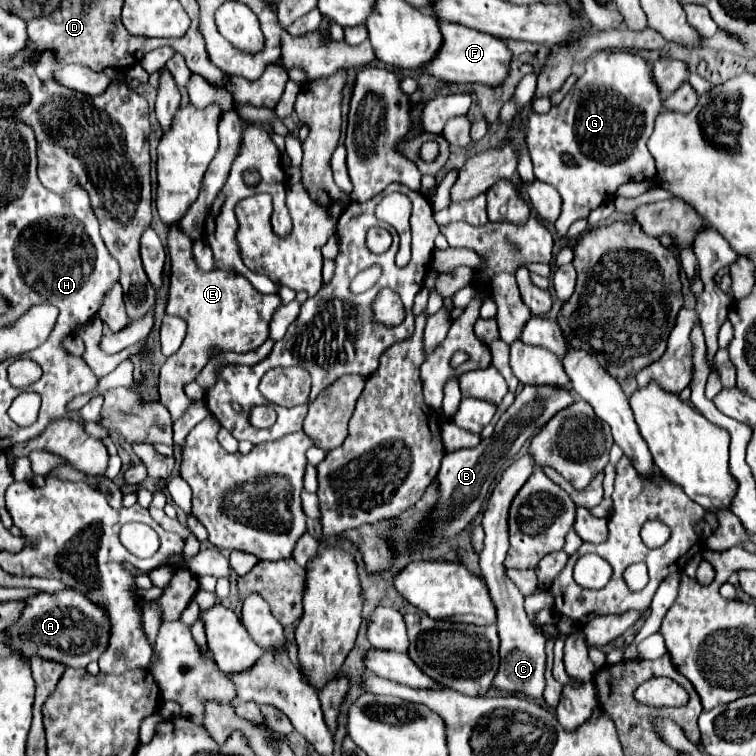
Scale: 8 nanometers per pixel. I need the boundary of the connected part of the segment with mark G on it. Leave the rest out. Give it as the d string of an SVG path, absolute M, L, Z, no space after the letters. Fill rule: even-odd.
M604 50L594 53L594 55L588 59L584 75L578 79L576 87L566 95L566 99L564 99L558 107L552 107L552 109L550 109L548 113L544 113L544 115L540 115L540 113L532 113L532 115L530 115L526 143L528 143L530 159L532 159L532 163L534 163L534 175L536 175L538 181L544 181L544 183L554 185L554 187L560 191L562 201L564 201L564 205L562 205L562 213L560 213L560 217L558 217L556 223L554 223L554 227L556 227L556 235L558 235L558 237L564 237L566 231L568 231L568 227L570 227L576 219L586 219L588 213L590 213L592 209L600 207L604 201L610 201L610 197L616 195L616 191L618 191L618 187L620 187L622 183L626 183L626 181L642 181L642 179L648 179L648 177L654 175L654 157L650 155L650 151L648 151L648 147L646 147L646 141L648 141L648 137L650 137L652 131L654 131L654 119L660 115L660 111L662 111L662 97L660 97L660 89L658 89L654 77L652 77L652 65L650 65L644 57L634 55L634 53L629 51ZM562 153L570 153L570 155L574 155L576 165L572 165L572 167L564 165L564 161L562 161Z

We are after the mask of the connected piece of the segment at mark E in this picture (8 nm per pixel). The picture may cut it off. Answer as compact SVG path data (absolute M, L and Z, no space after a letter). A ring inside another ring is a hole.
M176 227L170 229L168 247L172 259L172 277L166 313L182 317L188 323L188 335L178 353L168 357L160 369L160 403L168 407L174 419L180 419L194 403L190 397L186 397L184 385L196 379L212 353L248 353L258 349L268 339L270 319L282 301L278 295L264 295L256 291L244 277L236 273L200 271L192 259L192 241Z

